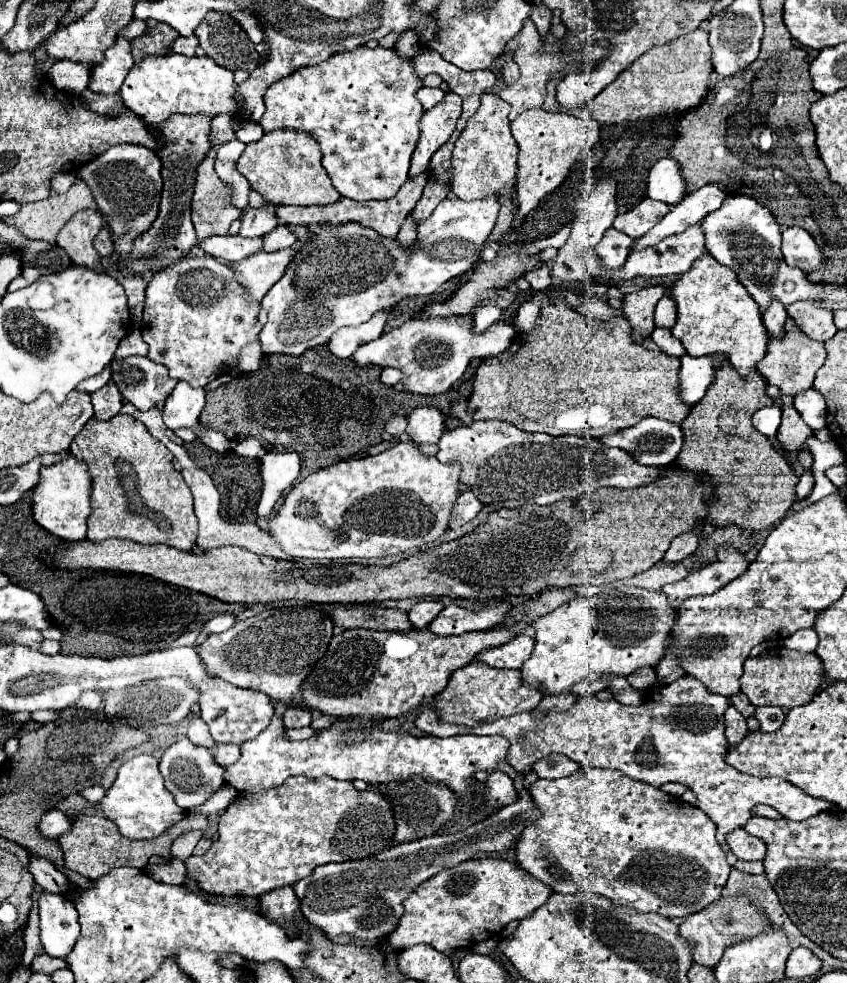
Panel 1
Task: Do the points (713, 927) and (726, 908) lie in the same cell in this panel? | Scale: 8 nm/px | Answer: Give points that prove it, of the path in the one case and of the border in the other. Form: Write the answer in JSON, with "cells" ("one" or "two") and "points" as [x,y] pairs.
{"cells":"one","points":[[722,918]]}

